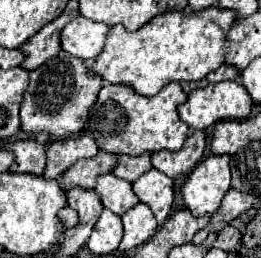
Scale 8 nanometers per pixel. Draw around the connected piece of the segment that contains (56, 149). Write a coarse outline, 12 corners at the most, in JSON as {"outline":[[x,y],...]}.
{"outline":[[90,133],[54,141],[44,177],[58,179],[78,159],[98,153]]}

